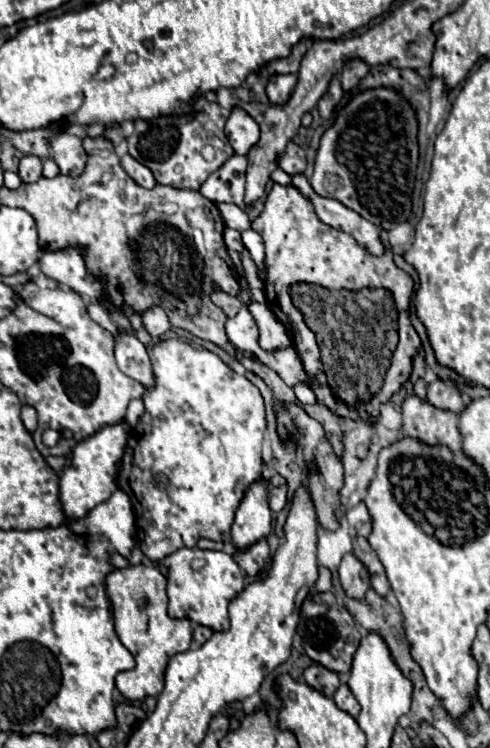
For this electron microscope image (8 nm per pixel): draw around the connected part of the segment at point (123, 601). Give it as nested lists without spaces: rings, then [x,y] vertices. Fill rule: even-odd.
[[[135,564],[127,568],[115,568],[107,574],[105,584],[113,606],[115,632],[121,644],[133,654],[137,664],[133,670],[117,674],[117,690],[127,700],[145,700],[147,696],[159,696],[159,692],[163,690],[163,672],[169,658],[177,652],[187,652],[191,646],[191,622],[169,618],[167,578],[155,566]]]

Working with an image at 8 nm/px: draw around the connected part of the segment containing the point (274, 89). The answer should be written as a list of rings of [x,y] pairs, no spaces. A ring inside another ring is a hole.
[[[275,74],[269,78],[269,84],[267,84],[267,96],[269,96],[269,102],[273,106],[277,104],[287,104],[287,100],[291,98],[291,92],[297,84],[297,76],[295,74]]]

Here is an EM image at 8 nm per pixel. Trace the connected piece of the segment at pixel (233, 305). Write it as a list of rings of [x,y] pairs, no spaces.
[[[213,292],[213,294],[211,294],[211,300],[213,300],[215,304],[219,304],[229,318],[235,316],[237,310],[239,310],[239,298],[229,296],[229,294],[225,294],[225,292]]]

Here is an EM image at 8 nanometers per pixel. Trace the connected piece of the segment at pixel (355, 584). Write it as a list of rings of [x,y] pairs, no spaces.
[[[353,552],[343,556],[339,564],[339,578],[347,596],[353,596],[353,598],[363,598],[371,586],[371,576],[365,564]]]

